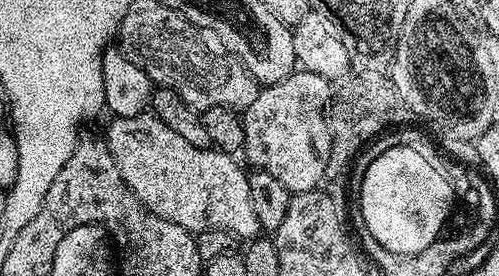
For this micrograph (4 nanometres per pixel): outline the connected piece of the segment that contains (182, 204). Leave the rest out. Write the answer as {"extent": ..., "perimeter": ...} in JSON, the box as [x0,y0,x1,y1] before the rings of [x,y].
{"extent":[104,114,260,238],"perimeter":[[[143,114],[124,118],[119,116],[111,119],[111,124],[104,131],[104,139],[112,158],[116,162],[116,170],[124,178],[124,182],[140,198],[140,202],[152,214],[164,218],[168,222],[176,222],[176,226],[184,226],[189,232],[204,232],[208,228],[222,228],[235,237],[254,238],[260,229],[256,213],[252,211],[252,201],[248,195],[250,181],[247,169],[237,164],[235,157],[229,152],[220,152],[213,147],[197,148],[185,138],[180,138],[176,130],[164,126],[160,118],[153,114]]]}

